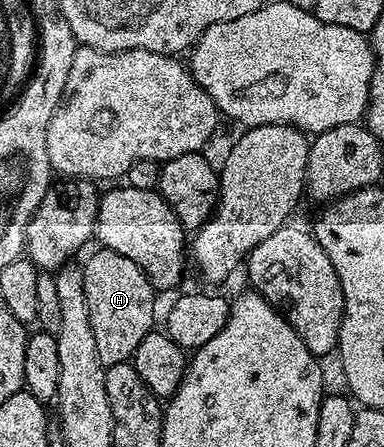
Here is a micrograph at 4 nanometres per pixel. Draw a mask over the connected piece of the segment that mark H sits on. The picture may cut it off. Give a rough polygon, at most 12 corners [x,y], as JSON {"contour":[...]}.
{"contour":[[106,248],[82,263],[104,368],[152,333],[157,291]]}

